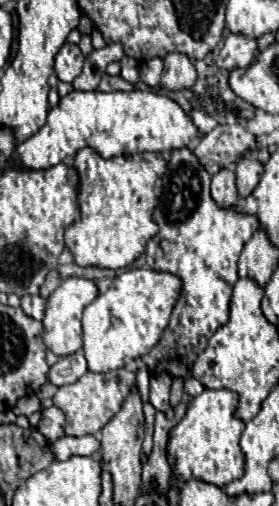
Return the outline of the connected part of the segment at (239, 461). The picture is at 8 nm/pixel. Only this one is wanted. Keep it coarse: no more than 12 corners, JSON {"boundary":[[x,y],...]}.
{"boundary":[[204,389],[170,431],[180,483],[244,475],[236,391]]}

